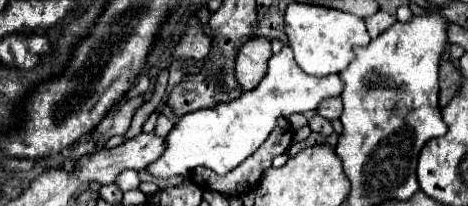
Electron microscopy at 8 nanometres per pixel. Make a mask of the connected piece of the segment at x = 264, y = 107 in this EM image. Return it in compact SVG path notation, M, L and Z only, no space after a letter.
M284 46L268 60L266 76L254 90L244 92L240 98L222 102L214 108L184 114L174 126L174 130L166 136L166 154L162 154L162 158L158 158L158 162L152 162L146 170L152 176L160 178L168 178L172 174L188 176L196 166L210 168L216 174L226 174L260 148L260 144L276 128L278 118L314 112L322 100L340 96L342 86L344 82L338 74L314 78L298 70L290 46Z

